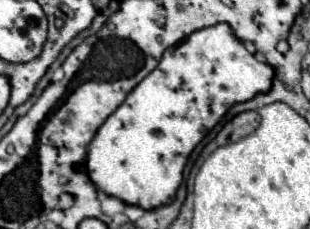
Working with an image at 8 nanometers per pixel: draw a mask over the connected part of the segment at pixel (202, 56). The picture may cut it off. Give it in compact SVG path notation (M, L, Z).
M226 23L194 31L182 45L164 51L158 67L98 127L86 155L90 181L98 191L146 211L170 205L192 149L234 103L270 89L272 77L272 67L250 55Z

